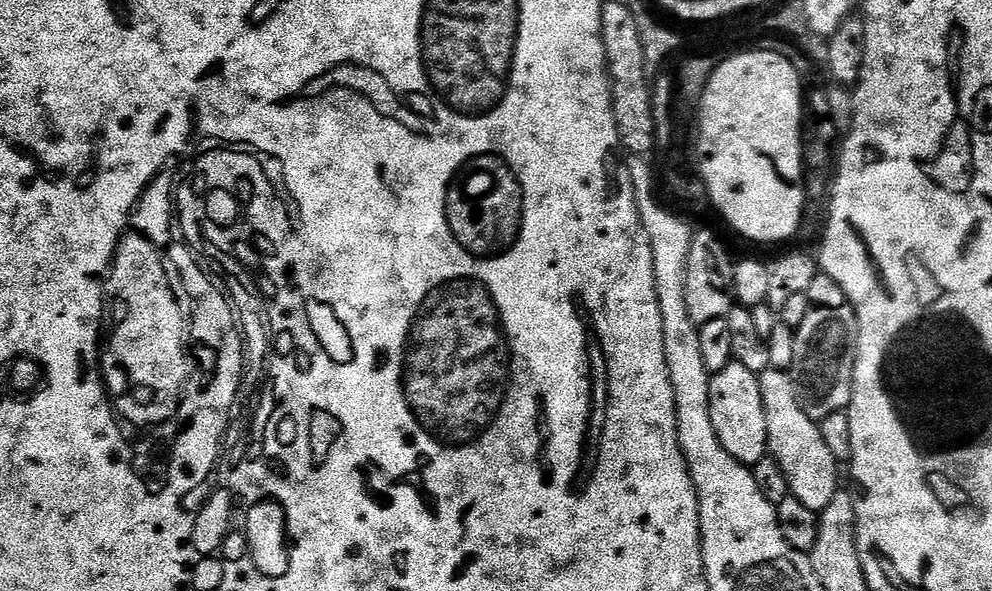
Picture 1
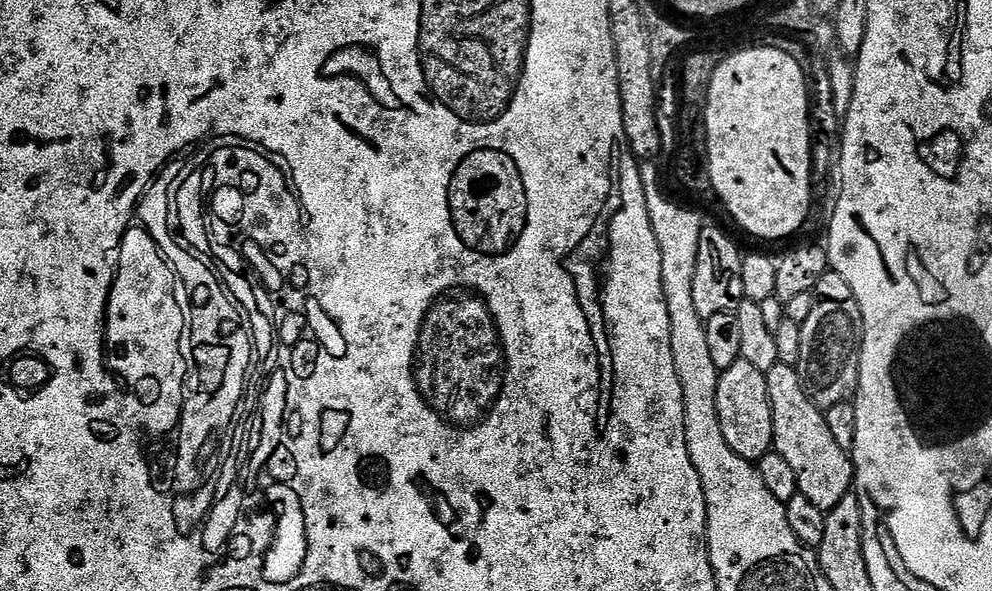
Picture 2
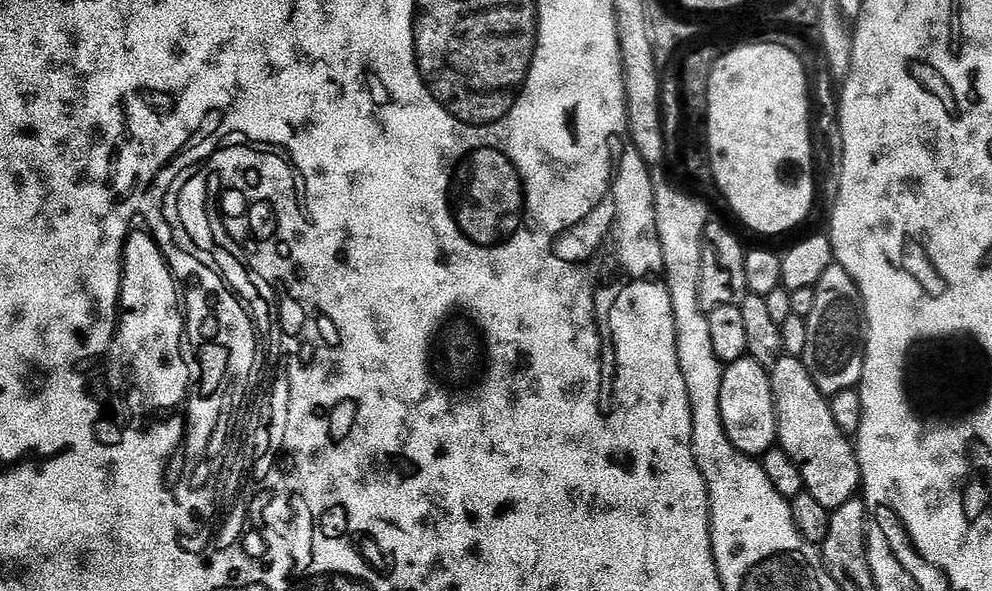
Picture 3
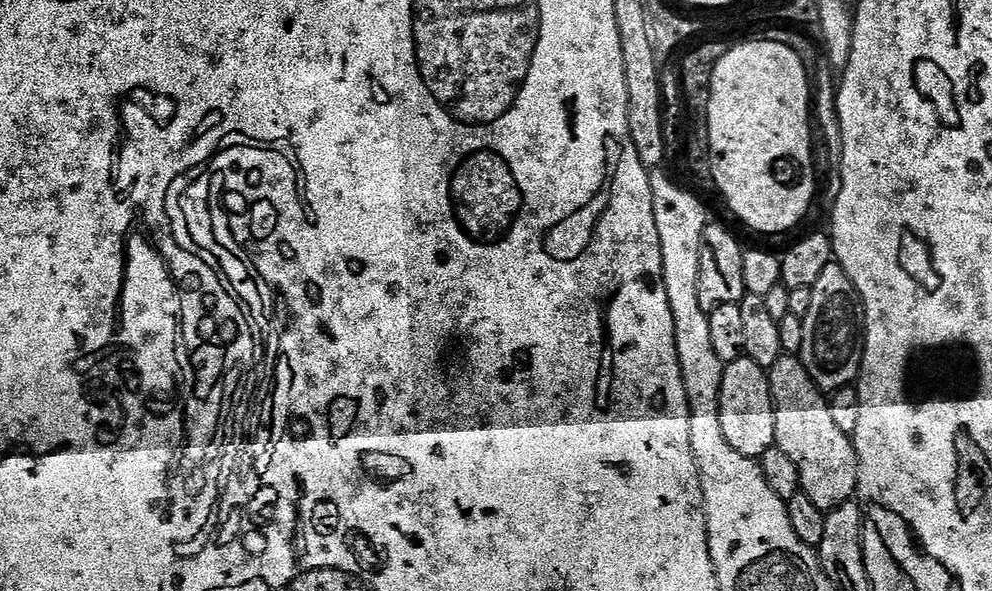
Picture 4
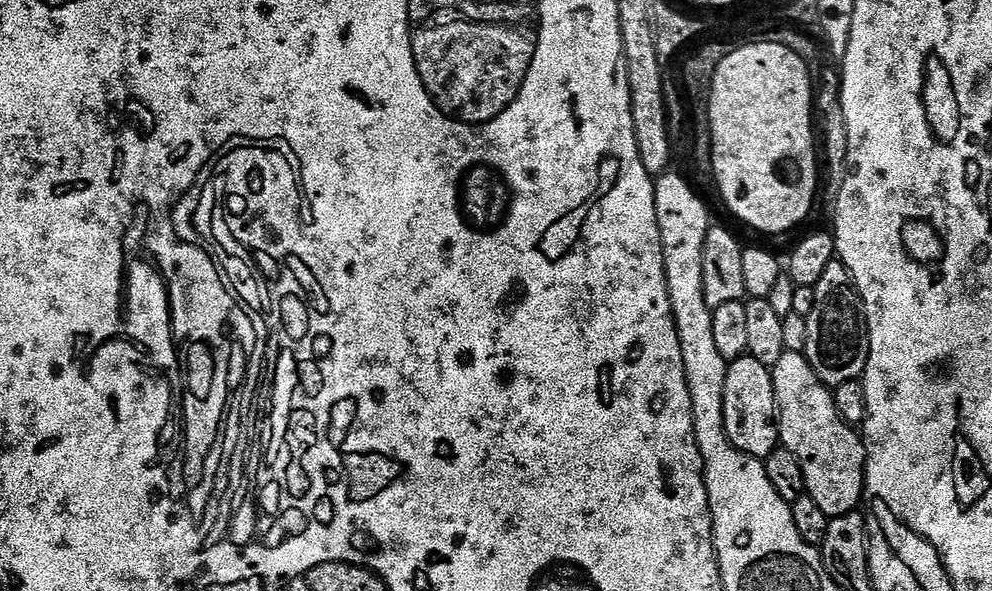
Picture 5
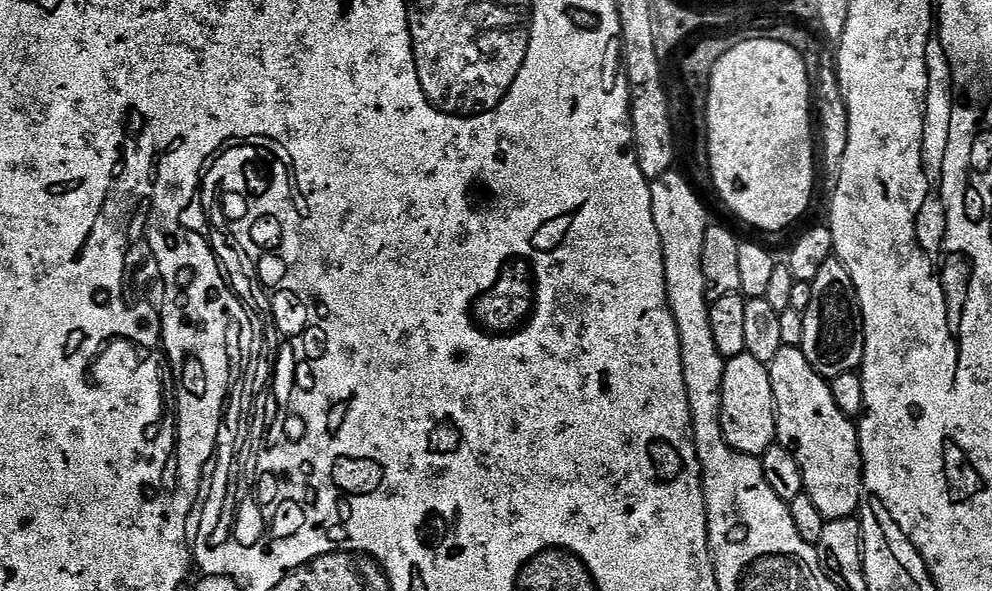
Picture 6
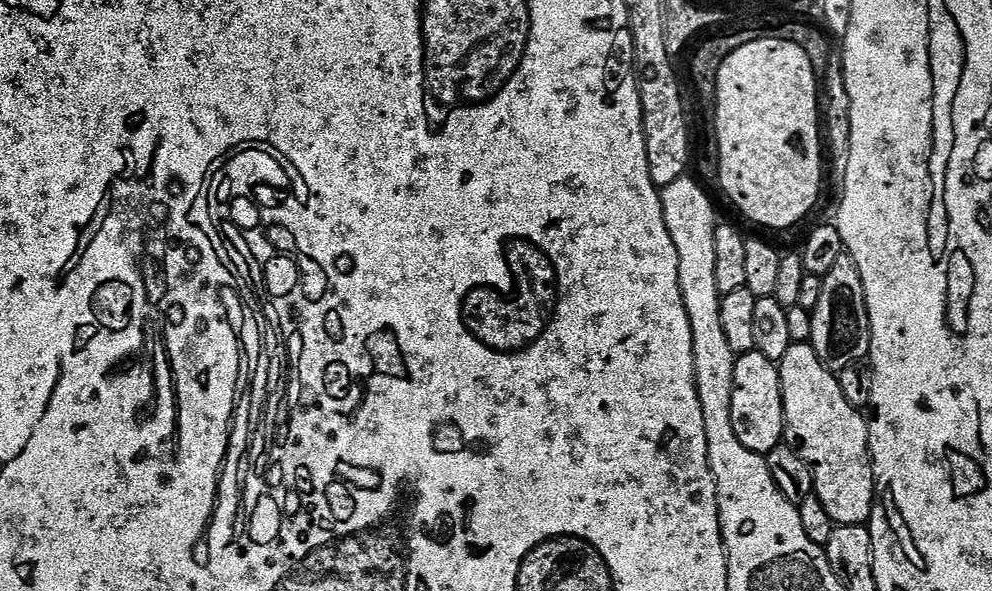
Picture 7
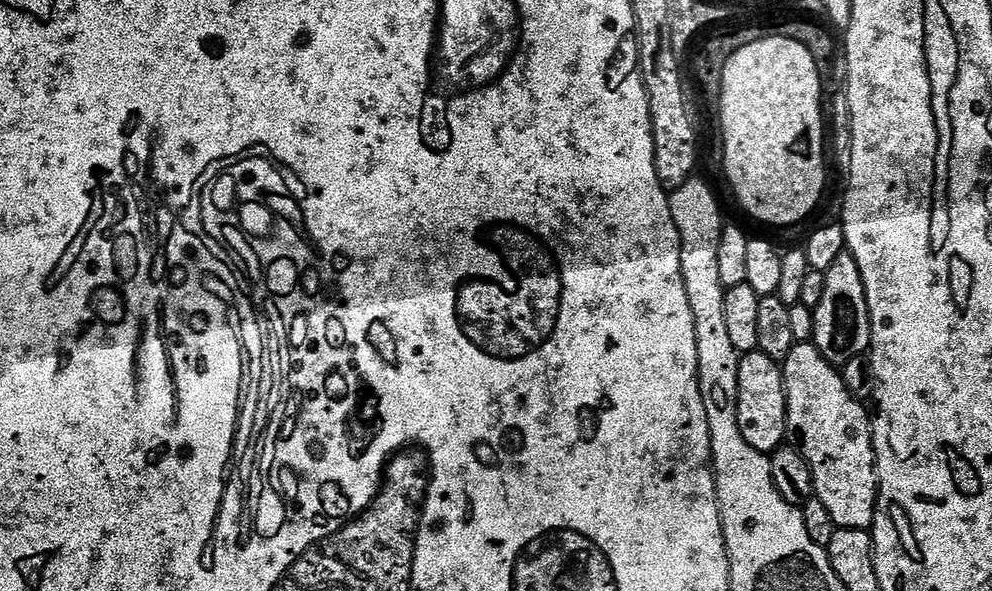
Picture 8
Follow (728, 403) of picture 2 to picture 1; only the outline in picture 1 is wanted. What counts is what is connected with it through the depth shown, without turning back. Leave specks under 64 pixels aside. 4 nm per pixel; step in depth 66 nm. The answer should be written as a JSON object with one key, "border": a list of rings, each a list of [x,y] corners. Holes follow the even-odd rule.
{"border":[[[731,362],[721,372],[713,375],[708,385],[710,422],[714,422],[714,434],[718,434],[718,442],[722,442],[724,449],[738,463],[755,466],[768,452],[768,427],[759,375],[739,362]]]}

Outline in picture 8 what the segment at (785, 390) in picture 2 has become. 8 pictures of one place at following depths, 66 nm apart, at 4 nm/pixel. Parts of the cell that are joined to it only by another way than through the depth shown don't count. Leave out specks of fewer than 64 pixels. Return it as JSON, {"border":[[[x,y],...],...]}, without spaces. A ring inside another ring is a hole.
{"border":[[[811,342],[793,343],[788,351],[788,356],[782,361],[782,371],[784,374],[784,397],[786,398],[786,406],[788,407],[787,431],[796,435],[795,443],[802,449],[804,461],[807,462],[808,468],[812,472],[812,486],[814,489],[815,499],[822,502],[822,506],[826,506],[826,510],[830,514],[833,525],[837,529],[841,528],[863,528],[871,529],[872,520],[876,517],[876,493],[878,491],[878,473],[876,470],[876,454],[872,450],[872,425],[870,423],[870,412],[863,408],[854,397],[848,393],[848,388],[844,385],[844,380],[839,376],[837,369],[829,364],[827,360],[822,358],[820,351],[816,349],[815,344]]]}

